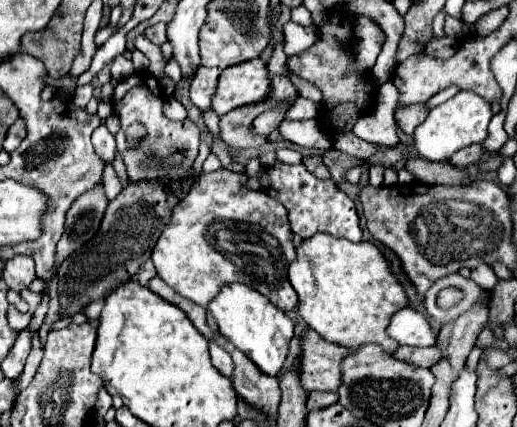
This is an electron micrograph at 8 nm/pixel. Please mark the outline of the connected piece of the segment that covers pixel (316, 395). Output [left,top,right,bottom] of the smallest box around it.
[308,392,338,410]

